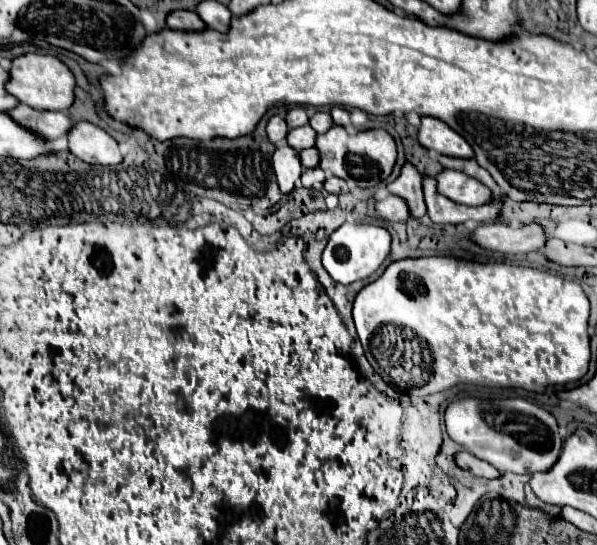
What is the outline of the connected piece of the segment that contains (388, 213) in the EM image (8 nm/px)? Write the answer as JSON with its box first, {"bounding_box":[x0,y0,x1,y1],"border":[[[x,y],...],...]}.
{"bounding_box":[377,195,411,223],"border":[[[389,195],[387,199],[377,201],[377,213],[379,213],[379,217],[383,217],[387,221],[401,221],[401,223],[405,223],[411,217],[411,209],[409,209],[407,201],[397,195]]]}

